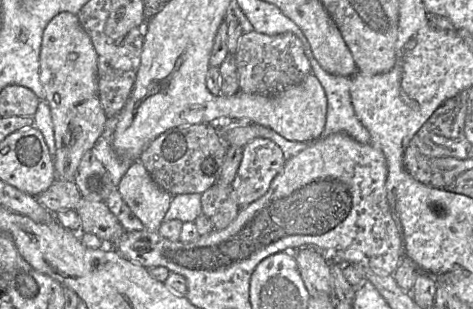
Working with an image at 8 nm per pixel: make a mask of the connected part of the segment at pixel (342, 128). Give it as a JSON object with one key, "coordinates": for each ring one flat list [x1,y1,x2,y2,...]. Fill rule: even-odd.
{"coordinates":[[315,58,308,60,313,69,311,73,322,85,327,99,326,121,319,138,345,133,361,144,370,143,371,135,356,116,351,102,351,77,330,74]]}

